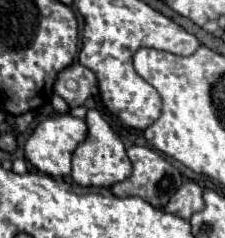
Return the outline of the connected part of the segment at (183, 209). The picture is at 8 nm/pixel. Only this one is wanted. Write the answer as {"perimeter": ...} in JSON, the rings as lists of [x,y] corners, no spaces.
{"perimeter":[[[193,181],[183,183],[169,199],[169,203],[163,207],[167,213],[179,215],[183,219],[189,219],[193,213],[203,209],[203,197],[201,197],[201,187]]]}

